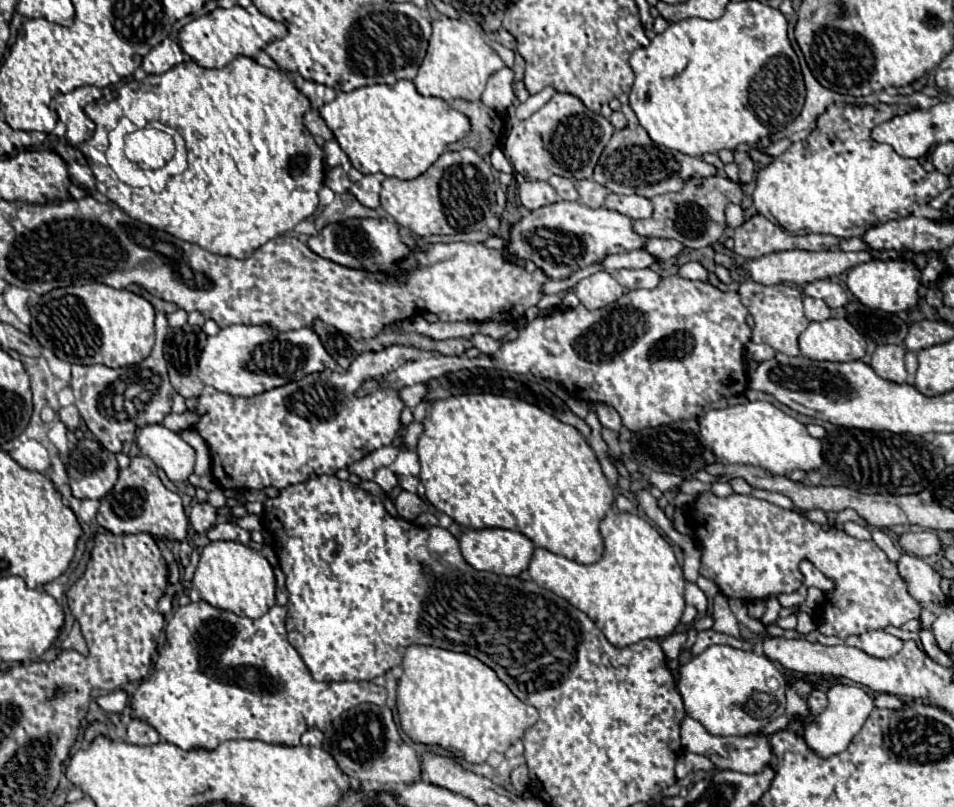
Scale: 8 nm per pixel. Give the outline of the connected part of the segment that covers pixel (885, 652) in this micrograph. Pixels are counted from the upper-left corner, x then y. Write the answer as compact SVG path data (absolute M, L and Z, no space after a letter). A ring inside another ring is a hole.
M868 631L862 635L854 635L854 637L848 637L844 643L850 647L858 647L868 655L880 657L880 659L888 659L902 649L902 639L886 631Z

